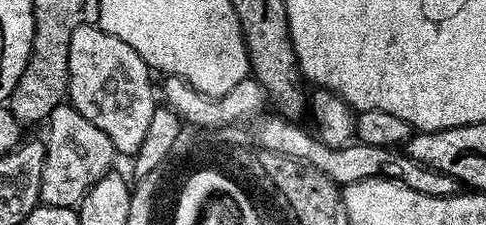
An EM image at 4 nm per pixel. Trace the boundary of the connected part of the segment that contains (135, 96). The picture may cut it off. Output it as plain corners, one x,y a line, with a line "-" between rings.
85,24
72,34
68,70
69,103
84,114
92,126
100,126
100,130
112,138
115,153
133,157
140,142
144,142
144,133
148,131
148,122
152,122
156,107
156,84
150,81
152,69
128,42
120,42
120,38
93,24

